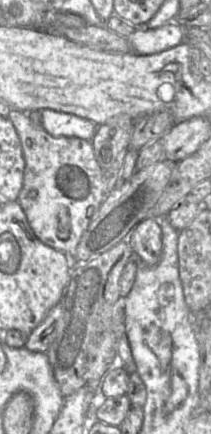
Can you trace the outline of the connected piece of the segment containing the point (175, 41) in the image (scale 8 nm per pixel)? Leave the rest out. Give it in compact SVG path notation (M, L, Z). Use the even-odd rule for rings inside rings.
M176 22L150 29L137 27L126 37L133 53L139 55L156 54L181 44L185 40L185 28Z

